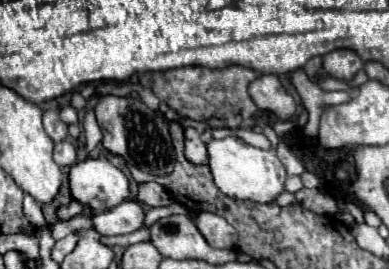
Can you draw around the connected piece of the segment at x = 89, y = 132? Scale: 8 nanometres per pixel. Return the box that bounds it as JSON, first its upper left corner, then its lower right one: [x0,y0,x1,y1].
[82,111,102,155]

